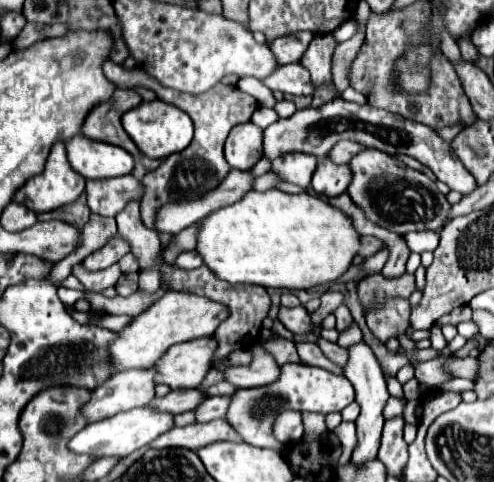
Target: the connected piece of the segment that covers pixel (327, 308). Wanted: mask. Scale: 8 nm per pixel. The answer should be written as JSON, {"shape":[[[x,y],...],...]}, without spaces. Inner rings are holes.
{"shape":[[[326,291],[326,293],[322,293],[320,299],[322,299],[322,305],[320,305],[320,309],[316,313],[312,313],[312,325],[320,325],[322,319],[326,315],[334,313],[334,309],[344,301],[340,291]]]}

